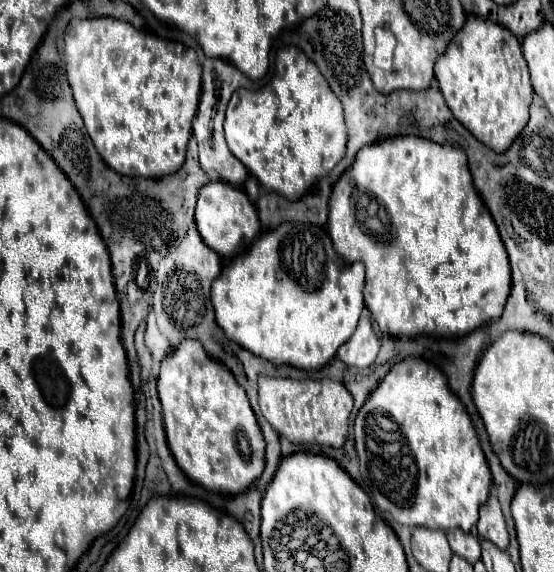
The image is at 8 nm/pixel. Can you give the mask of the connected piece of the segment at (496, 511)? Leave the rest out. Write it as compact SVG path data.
M491 495L487 505L481 507L479 523L477 523L477 535L481 539L491 541L493 545L497 545L503 551L507 549L509 533L507 533L505 519L503 519L503 513L501 513L501 507L499 507L499 501L495 495Z

